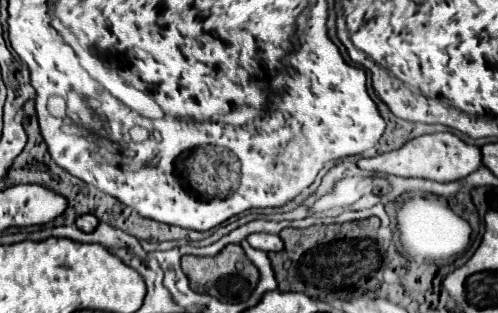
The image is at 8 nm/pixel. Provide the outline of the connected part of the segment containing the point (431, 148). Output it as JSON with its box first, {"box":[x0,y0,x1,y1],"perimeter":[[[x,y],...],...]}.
{"box":[356,132,482,182],"perimeter":[[[440,132],[440,134],[418,136],[408,144],[404,144],[402,148],[392,150],[388,154],[380,154],[374,158],[360,158],[356,164],[366,172],[382,172],[402,178],[426,178],[434,182],[454,182],[472,174],[482,164],[482,154],[480,148],[464,144],[458,136],[450,132]]]}

